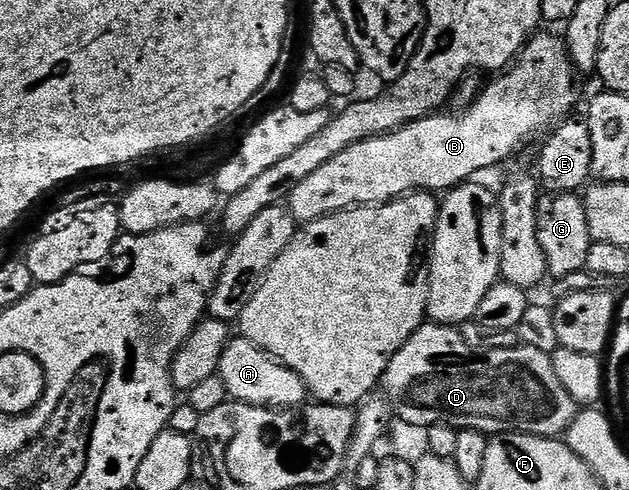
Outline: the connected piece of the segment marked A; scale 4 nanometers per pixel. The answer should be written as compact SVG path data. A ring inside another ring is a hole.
M243 338L229 339L226 350L220 359L218 375L226 382L226 390L233 401L242 404L255 404L257 408L299 408L309 399L308 388L285 364L263 352L254 342Z

